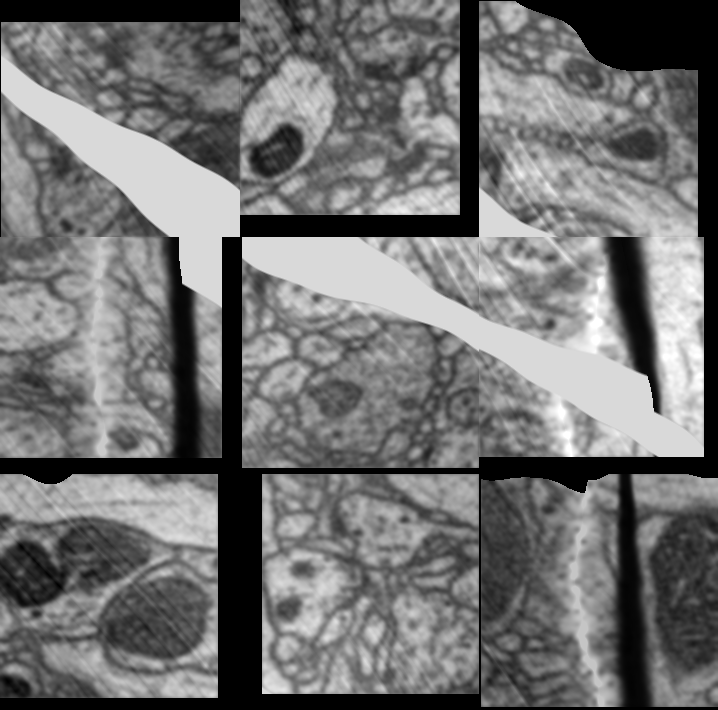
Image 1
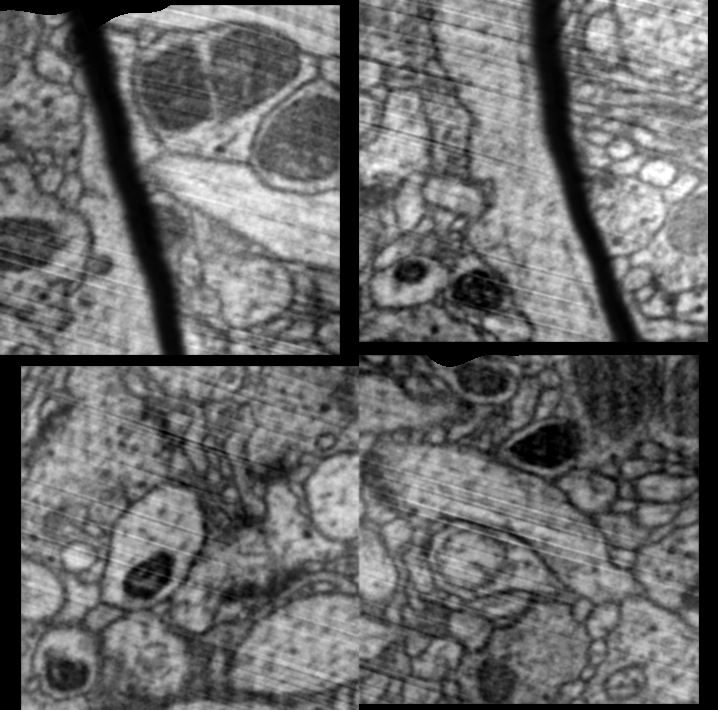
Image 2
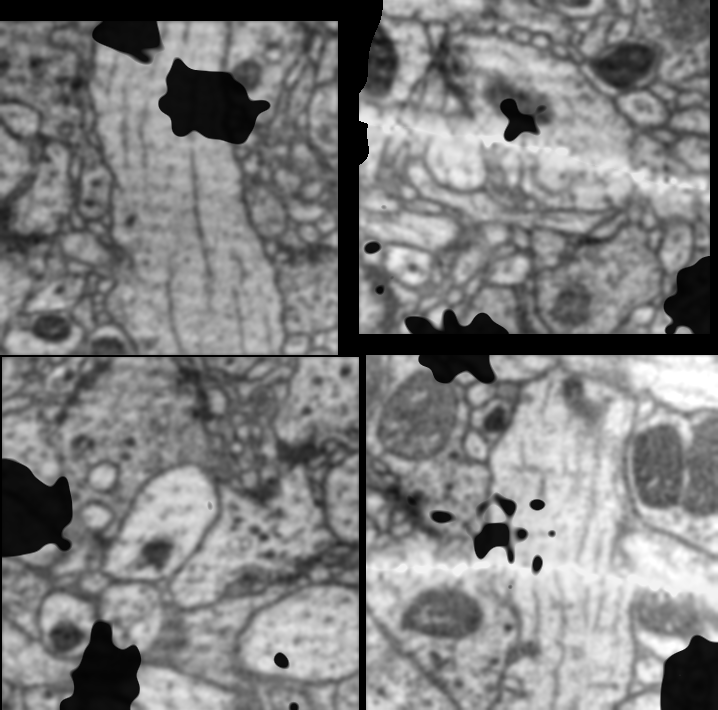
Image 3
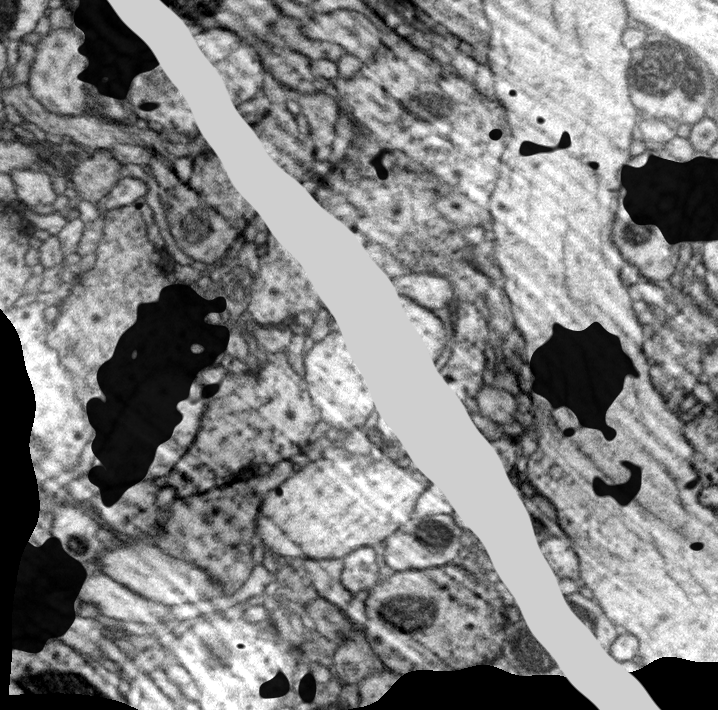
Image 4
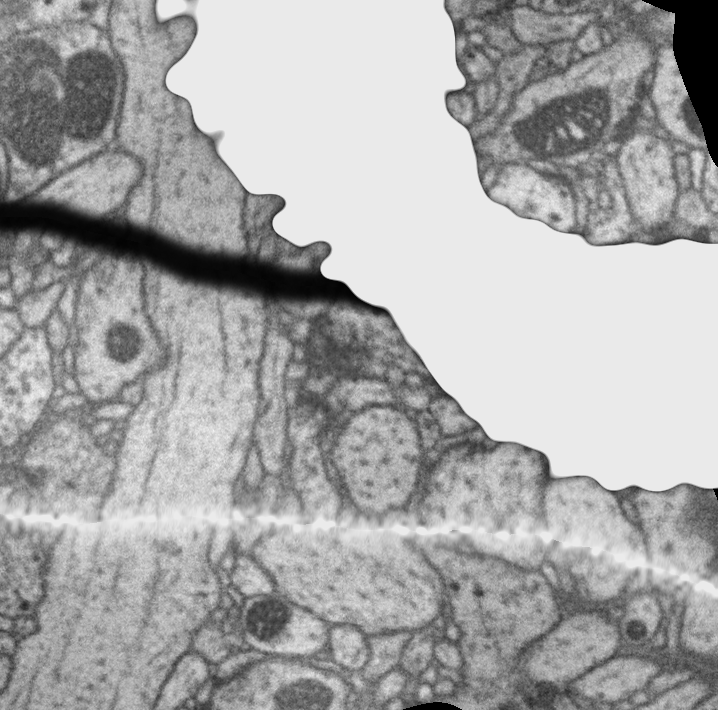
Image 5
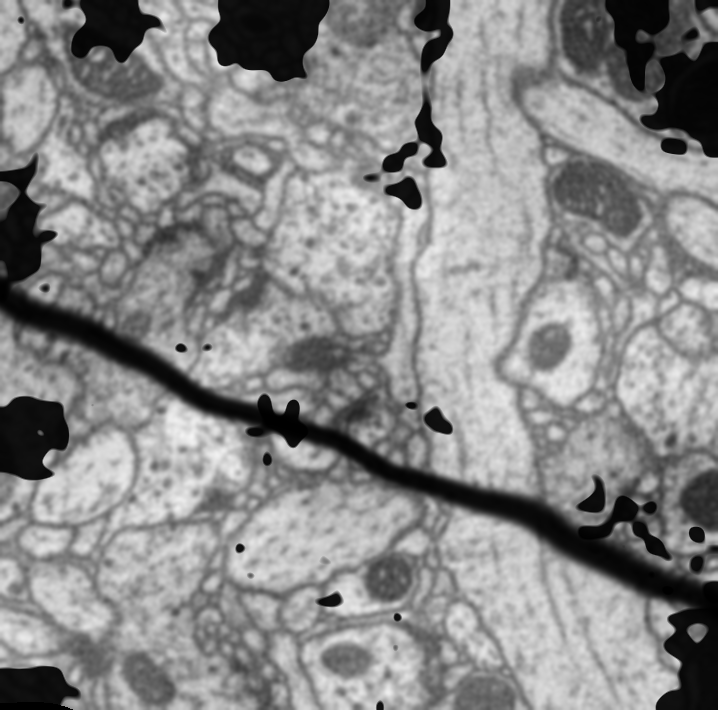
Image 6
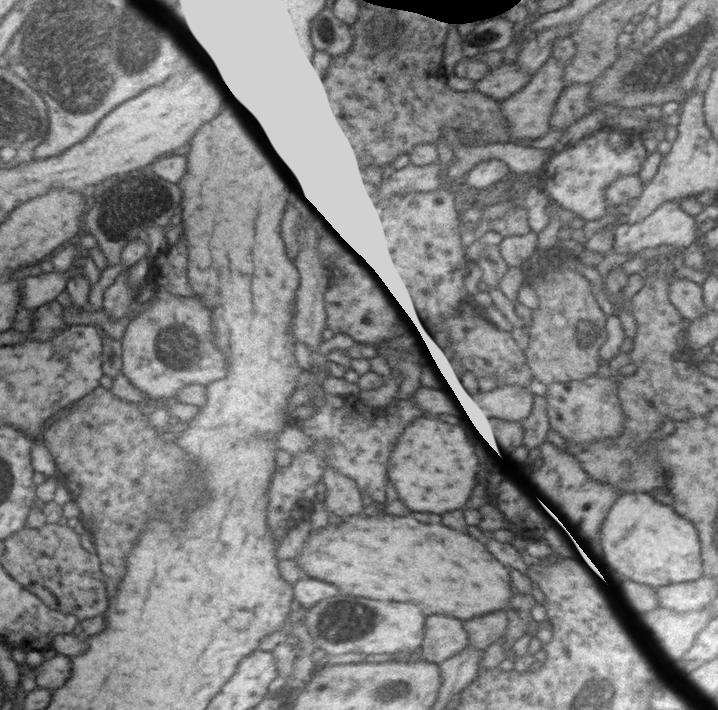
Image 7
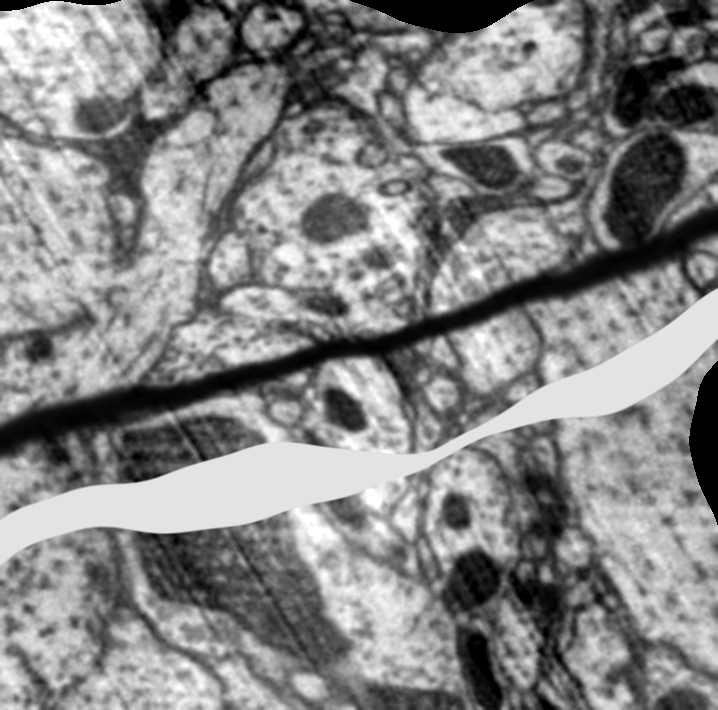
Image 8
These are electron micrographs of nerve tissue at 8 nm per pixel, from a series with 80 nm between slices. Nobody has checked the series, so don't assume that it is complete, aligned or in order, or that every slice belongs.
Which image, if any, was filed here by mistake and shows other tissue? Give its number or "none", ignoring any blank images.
8

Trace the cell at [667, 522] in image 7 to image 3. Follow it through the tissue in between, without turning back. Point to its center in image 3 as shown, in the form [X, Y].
[170, 520]

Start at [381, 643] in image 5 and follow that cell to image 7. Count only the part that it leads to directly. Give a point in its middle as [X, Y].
[483, 631]

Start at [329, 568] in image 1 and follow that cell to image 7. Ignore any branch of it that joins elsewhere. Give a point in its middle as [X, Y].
[168, 346]

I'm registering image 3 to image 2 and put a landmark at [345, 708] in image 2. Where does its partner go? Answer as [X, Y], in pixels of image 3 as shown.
[330, 705]

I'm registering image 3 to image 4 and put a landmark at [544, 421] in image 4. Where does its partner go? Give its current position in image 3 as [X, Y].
[125, 257]

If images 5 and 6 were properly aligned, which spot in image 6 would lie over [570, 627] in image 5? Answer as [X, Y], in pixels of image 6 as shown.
[82, 586]

